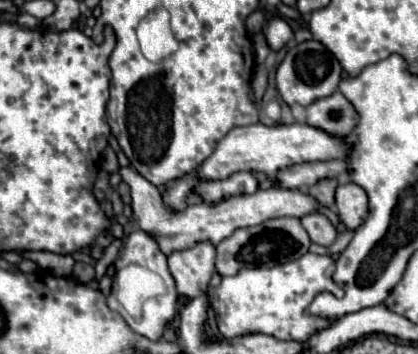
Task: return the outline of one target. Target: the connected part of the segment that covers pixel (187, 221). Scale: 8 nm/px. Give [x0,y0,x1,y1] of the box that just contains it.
[119,167,319,255]

